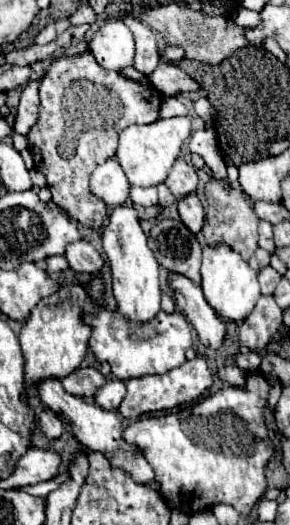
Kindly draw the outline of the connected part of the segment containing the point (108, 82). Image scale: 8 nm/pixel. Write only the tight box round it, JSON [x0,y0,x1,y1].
[27,52,161,228]

